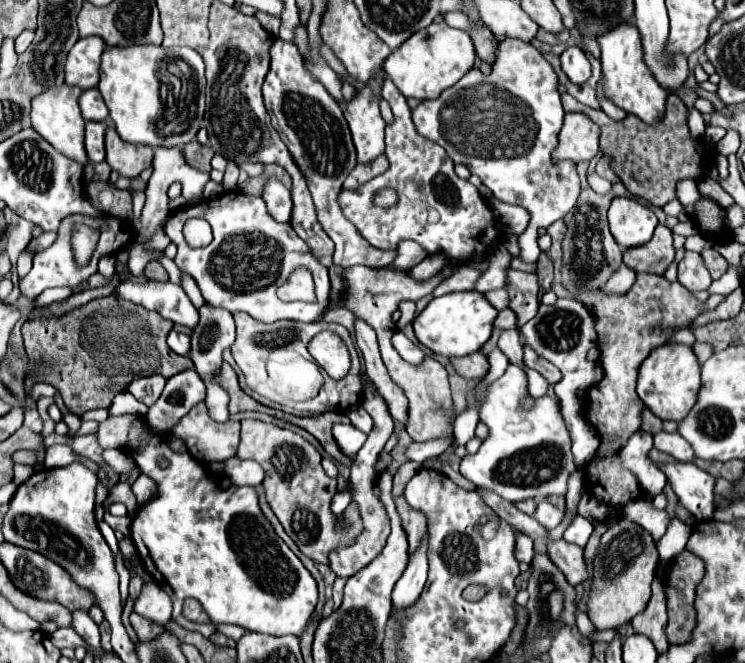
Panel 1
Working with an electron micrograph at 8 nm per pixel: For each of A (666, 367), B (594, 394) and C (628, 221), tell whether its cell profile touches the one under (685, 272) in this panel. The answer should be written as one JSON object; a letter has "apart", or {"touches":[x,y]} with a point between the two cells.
{"A":"apart","B":{"touches":[684,286]},"C":"apart"}

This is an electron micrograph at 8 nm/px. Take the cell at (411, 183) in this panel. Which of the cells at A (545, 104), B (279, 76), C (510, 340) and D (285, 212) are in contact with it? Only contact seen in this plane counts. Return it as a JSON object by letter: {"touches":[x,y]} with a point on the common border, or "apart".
{"A":{"touches":[430,140]},"B":{"touches":[356,227]},"C":"apart","D":"apart"}

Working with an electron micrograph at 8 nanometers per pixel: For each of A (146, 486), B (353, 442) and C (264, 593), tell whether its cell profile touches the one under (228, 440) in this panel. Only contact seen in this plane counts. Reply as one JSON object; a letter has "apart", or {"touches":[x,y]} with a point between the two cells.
{"A":"apart","B":"apart","C":{"touches":[196,459]}}

